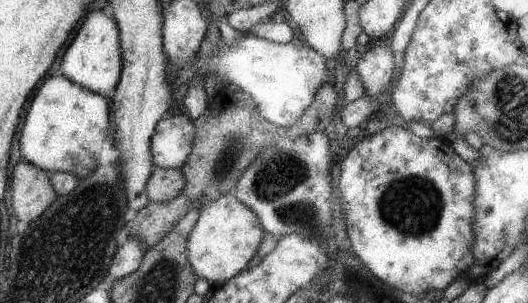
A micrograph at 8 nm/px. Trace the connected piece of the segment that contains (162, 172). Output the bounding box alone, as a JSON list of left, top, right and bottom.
[146,167,185,203]

